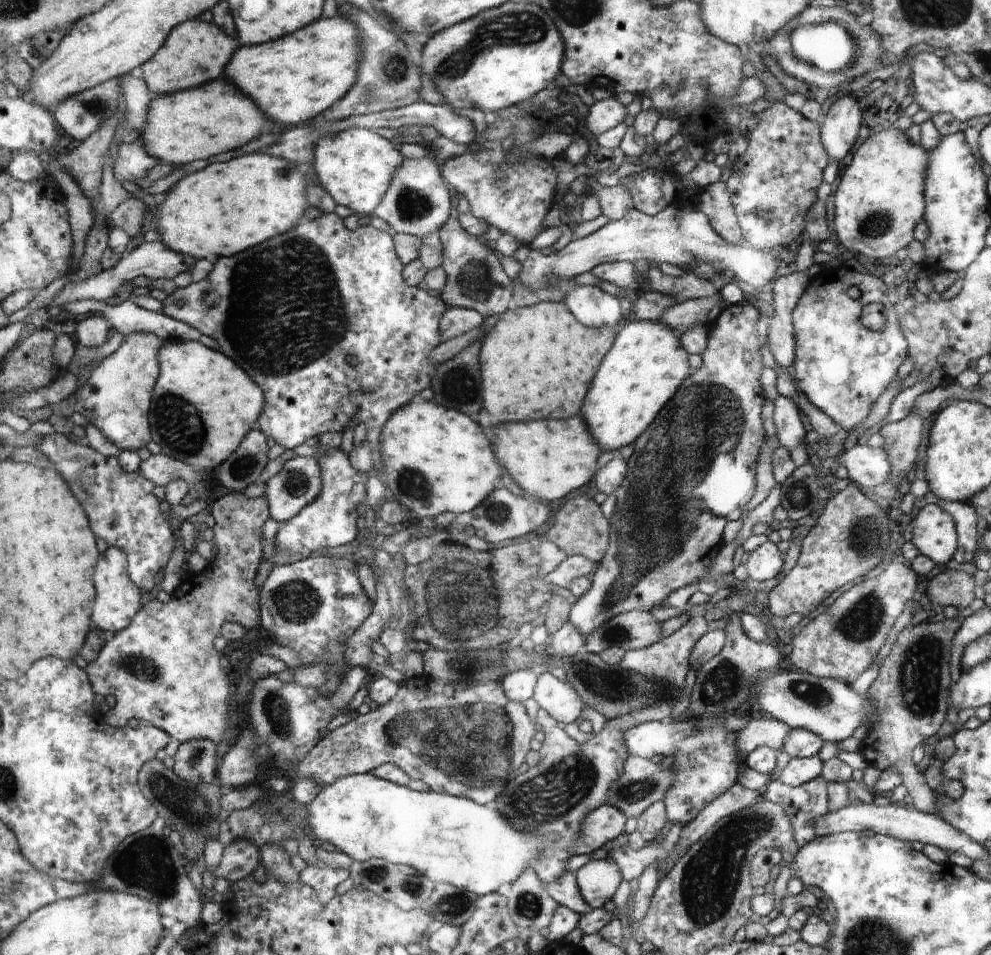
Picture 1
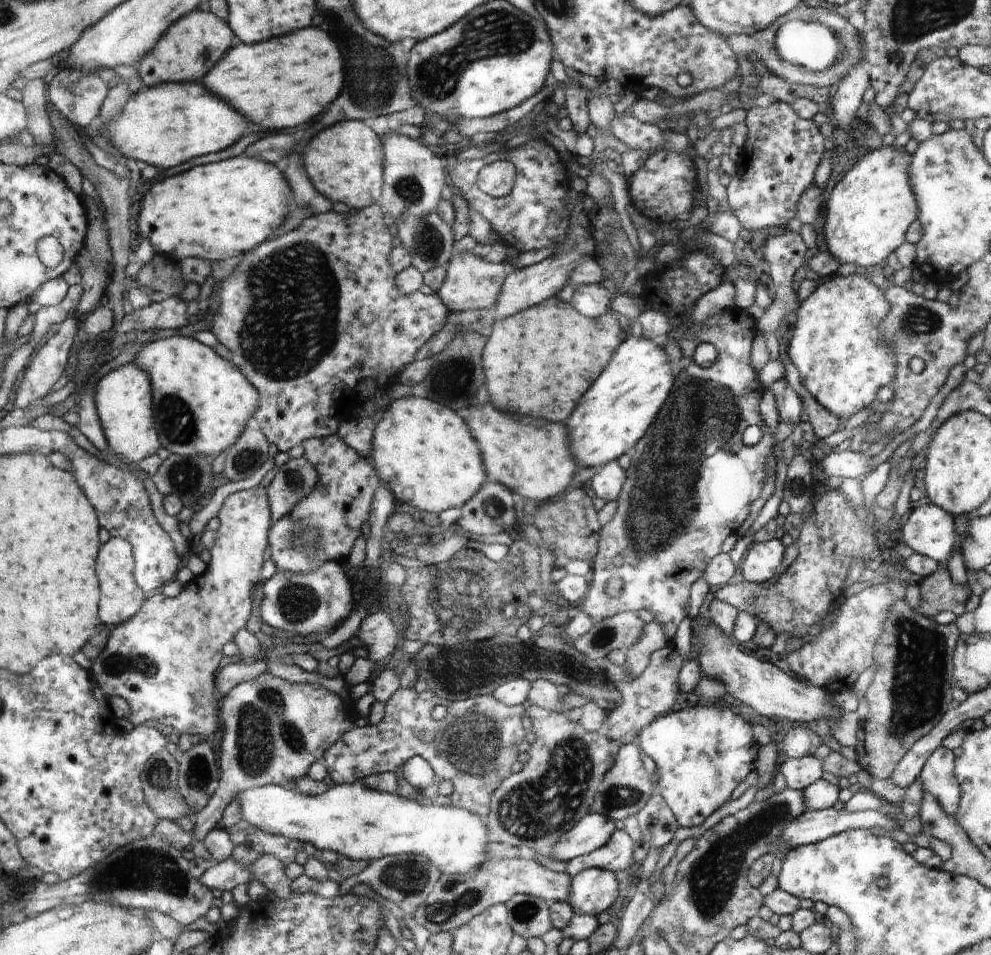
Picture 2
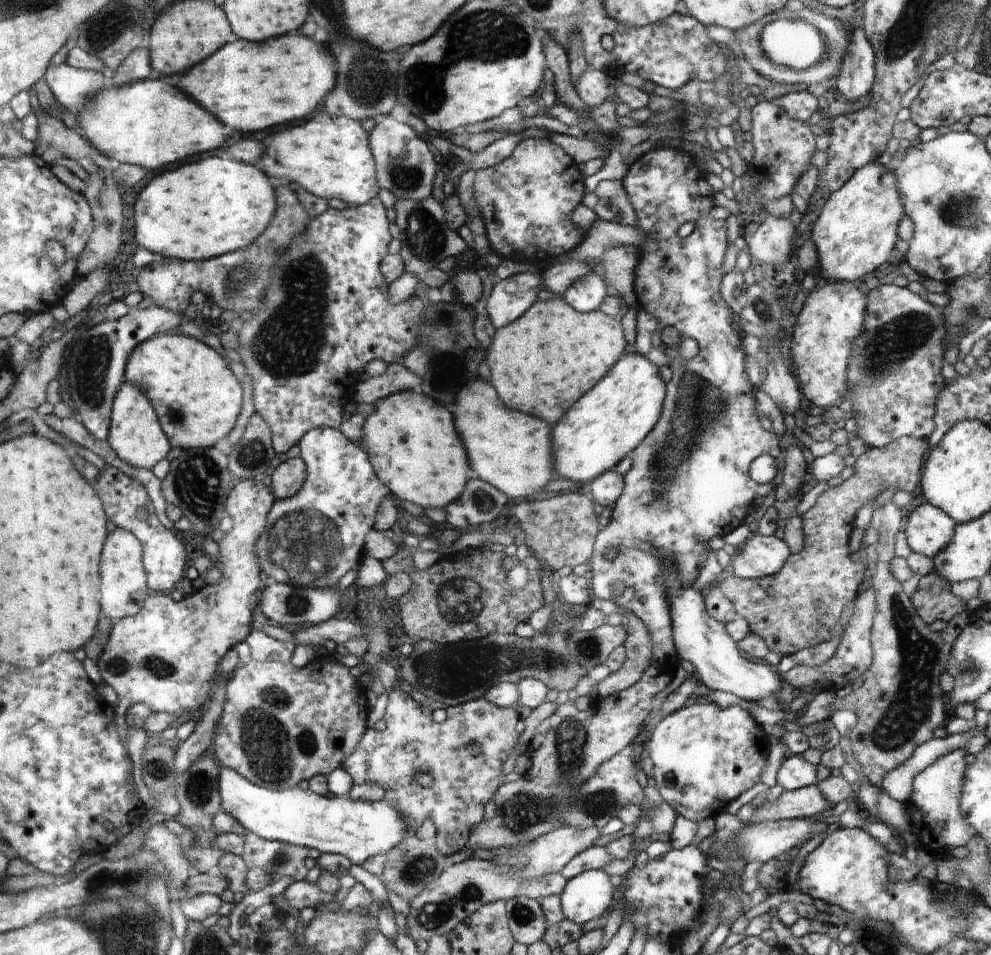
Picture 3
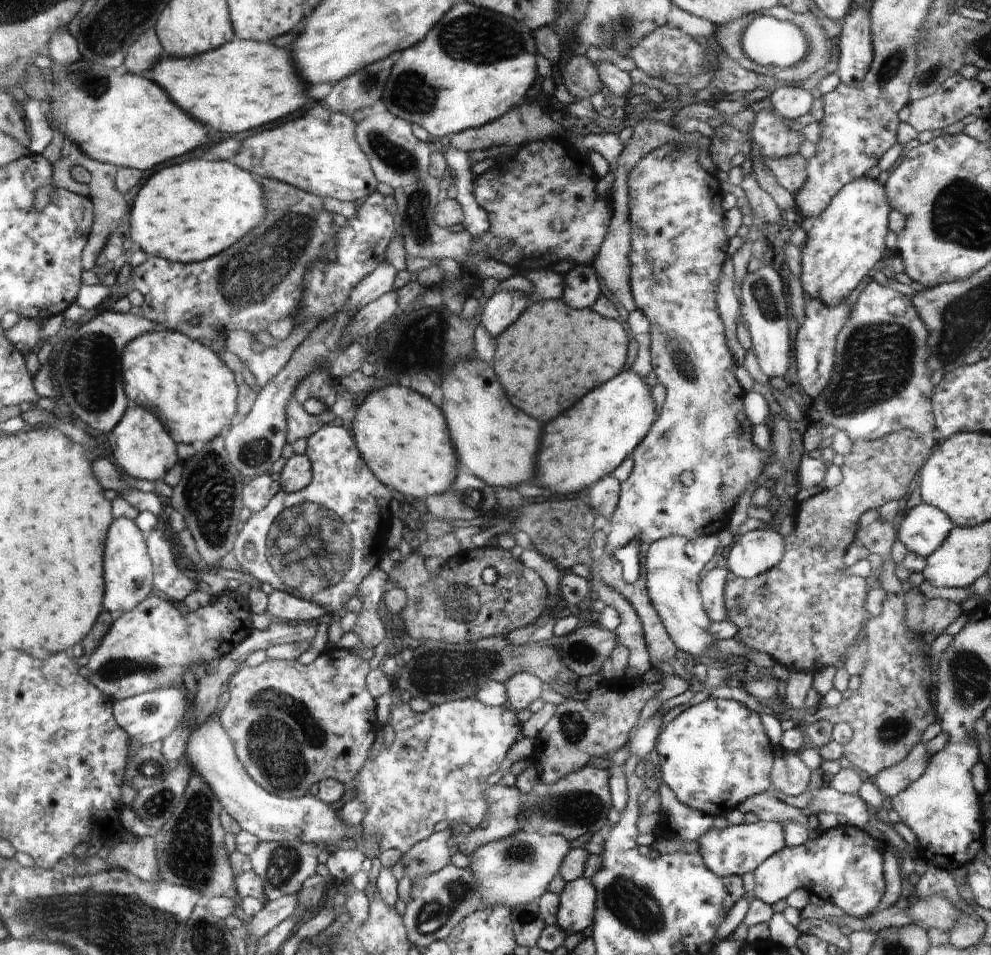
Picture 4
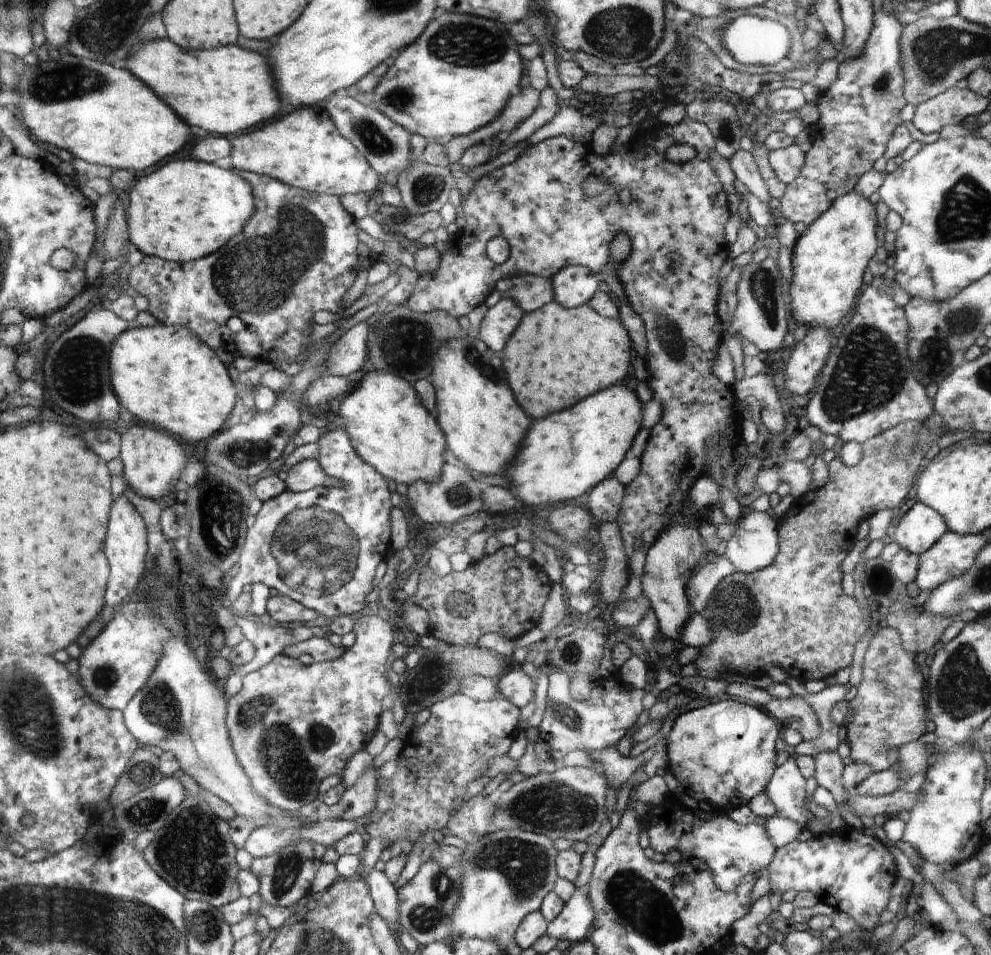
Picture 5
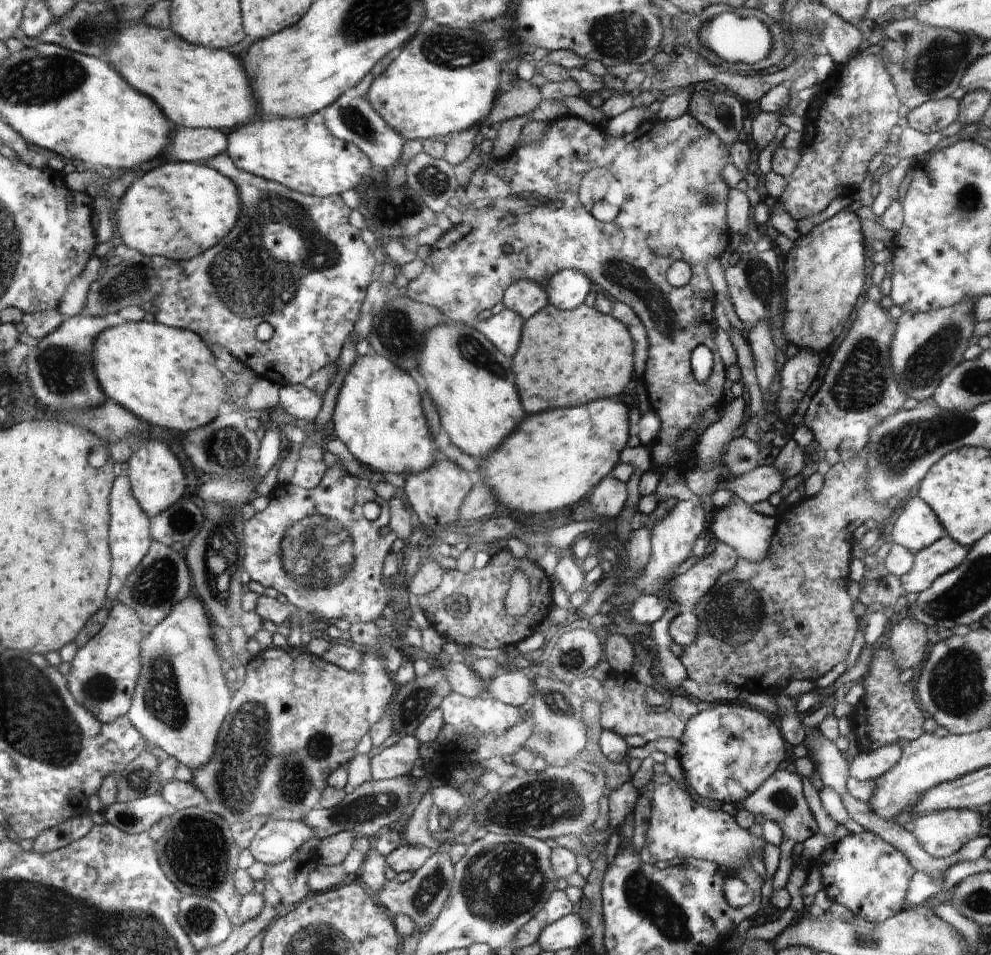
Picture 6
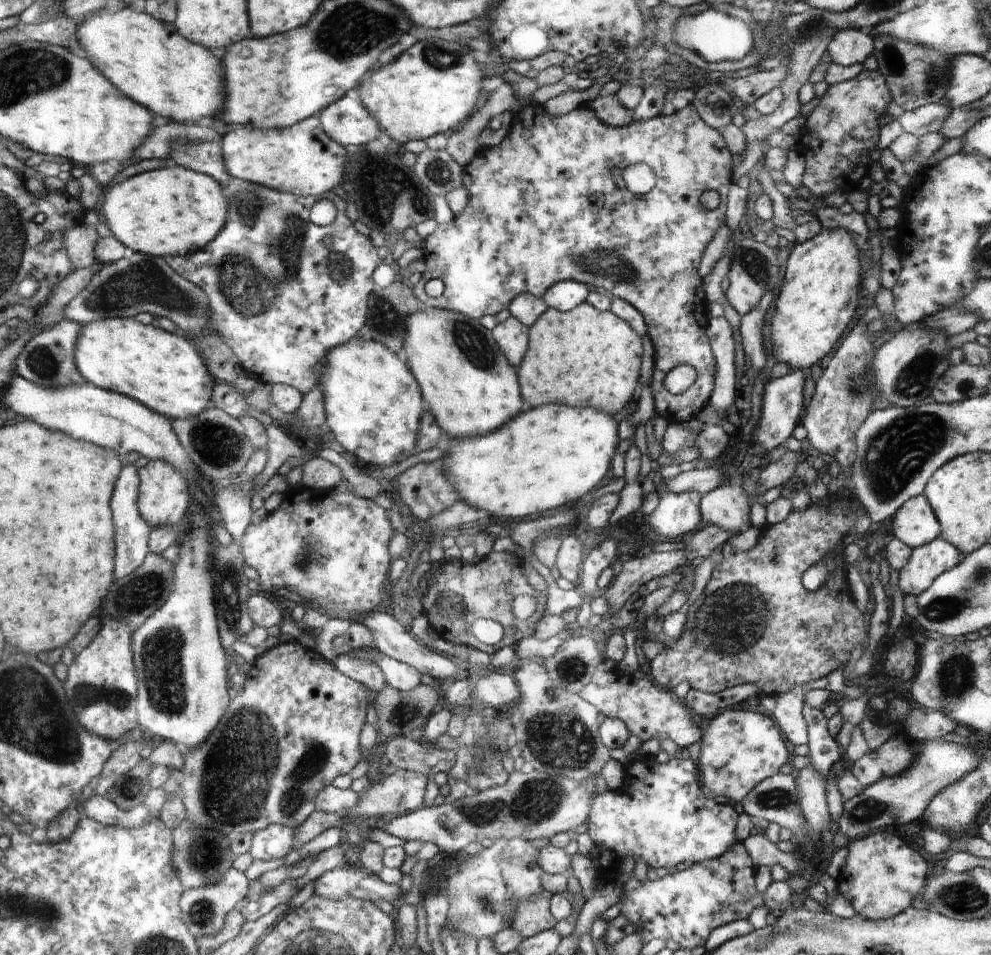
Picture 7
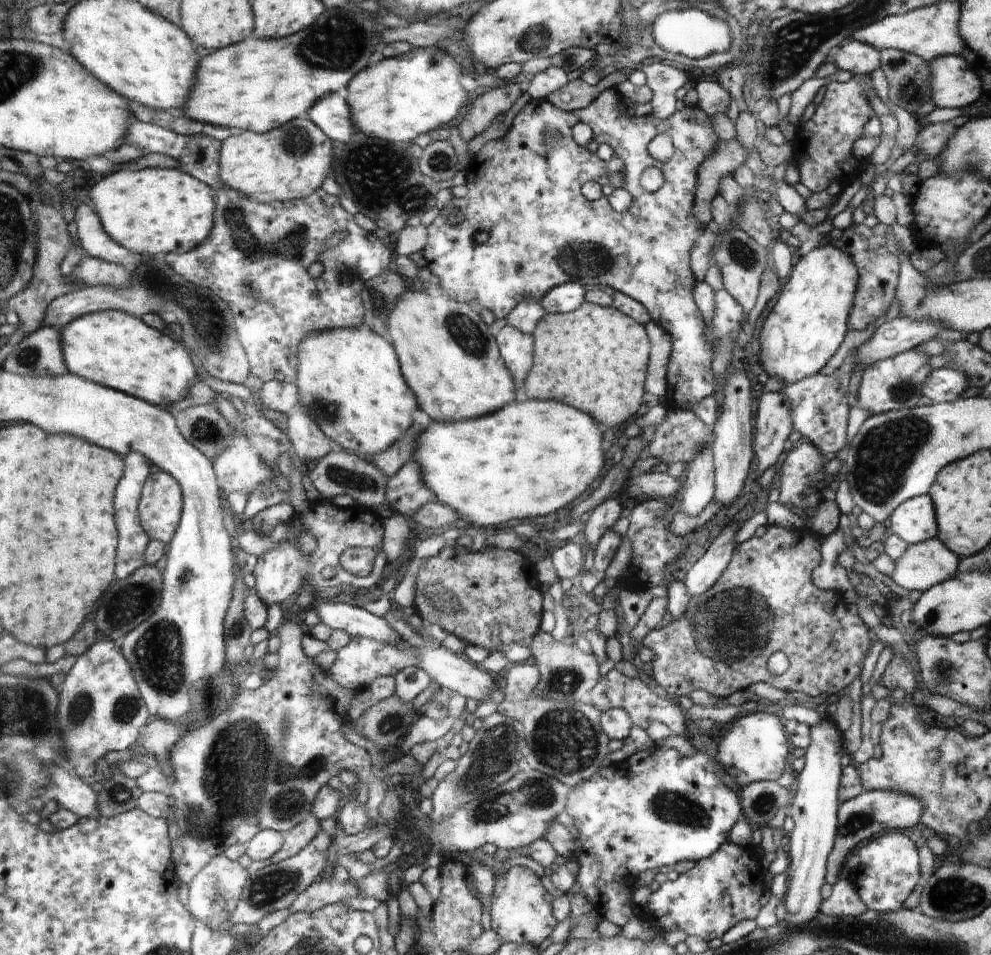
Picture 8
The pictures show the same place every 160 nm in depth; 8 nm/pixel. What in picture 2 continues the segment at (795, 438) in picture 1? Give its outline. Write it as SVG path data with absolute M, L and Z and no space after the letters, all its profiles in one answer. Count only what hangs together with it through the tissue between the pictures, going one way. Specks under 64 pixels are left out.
M784 378L774 380L766 390L774 394L780 422L796 427L803 419L803 404Z

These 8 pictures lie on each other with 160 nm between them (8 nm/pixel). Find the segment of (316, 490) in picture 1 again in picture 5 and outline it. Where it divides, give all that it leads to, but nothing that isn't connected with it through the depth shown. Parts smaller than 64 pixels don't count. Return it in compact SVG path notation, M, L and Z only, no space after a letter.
M308 458L292 466L286 478L286 488L293 493L311 490L316 486L344 488L338 479L327 476L322 470L321 464L313 458Z

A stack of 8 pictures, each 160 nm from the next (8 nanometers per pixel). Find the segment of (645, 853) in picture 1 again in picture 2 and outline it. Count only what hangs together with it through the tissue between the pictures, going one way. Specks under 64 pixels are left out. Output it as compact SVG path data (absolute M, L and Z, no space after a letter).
M617 830L612 840L601 849L594 850L588 855L579 855L573 861L569 861L566 873L574 877L582 870L591 867L611 871L614 874L617 871L627 873L634 866L632 864L634 844L632 838L624 830Z

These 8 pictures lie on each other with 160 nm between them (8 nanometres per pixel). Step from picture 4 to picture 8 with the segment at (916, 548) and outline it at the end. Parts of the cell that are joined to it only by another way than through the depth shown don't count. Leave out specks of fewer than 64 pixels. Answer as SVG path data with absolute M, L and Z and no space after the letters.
M929 494L918 495L902 502L890 515L890 520L892 534L898 535L904 542L907 542L908 545L930 540L938 534L934 503Z

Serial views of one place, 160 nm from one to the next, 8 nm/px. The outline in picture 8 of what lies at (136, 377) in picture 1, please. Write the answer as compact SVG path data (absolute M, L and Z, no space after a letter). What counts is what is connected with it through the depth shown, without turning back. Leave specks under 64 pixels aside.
M156 470L155 478L146 483L139 506L142 526L150 540L168 545L176 536L183 511L180 483L173 475Z

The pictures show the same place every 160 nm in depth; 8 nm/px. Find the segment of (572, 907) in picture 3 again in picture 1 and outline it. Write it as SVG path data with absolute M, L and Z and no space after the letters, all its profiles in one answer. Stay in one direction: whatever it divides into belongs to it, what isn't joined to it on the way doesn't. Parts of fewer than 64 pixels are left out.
M590 859L574 873L582 898L592 909L603 908L625 886L616 863L606 859Z

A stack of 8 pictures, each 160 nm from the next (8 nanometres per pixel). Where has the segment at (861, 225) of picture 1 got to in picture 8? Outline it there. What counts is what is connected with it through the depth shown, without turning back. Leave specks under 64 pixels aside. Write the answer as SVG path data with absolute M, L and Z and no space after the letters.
M822 244L806 256L795 257L790 279L766 317L759 349L763 370L788 384L819 373L844 340L858 282L856 265L838 247Z

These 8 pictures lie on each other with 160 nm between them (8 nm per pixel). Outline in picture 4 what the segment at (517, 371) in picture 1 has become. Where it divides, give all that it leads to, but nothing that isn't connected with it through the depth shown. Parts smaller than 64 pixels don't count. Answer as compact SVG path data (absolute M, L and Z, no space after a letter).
M561 299L531 300L525 313L510 325L505 333L497 337L496 351L491 363L494 372L498 370L498 378L502 378L502 386L510 390L510 398L514 398L514 406L526 410L538 422L550 422L562 412L566 412L572 404L576 404L586 392L614 378L626 366L626 350L628 336L617 320L606 320L594 310L572 310Z

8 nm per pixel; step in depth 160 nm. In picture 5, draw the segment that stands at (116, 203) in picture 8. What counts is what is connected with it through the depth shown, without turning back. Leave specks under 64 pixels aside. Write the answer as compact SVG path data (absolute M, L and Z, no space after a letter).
M170 160L162 168L140 178L130 192L128 243L144 255L172 262L194 262L216 252L245 229L253 214L252 188L234 169L222 170L196 160Z

